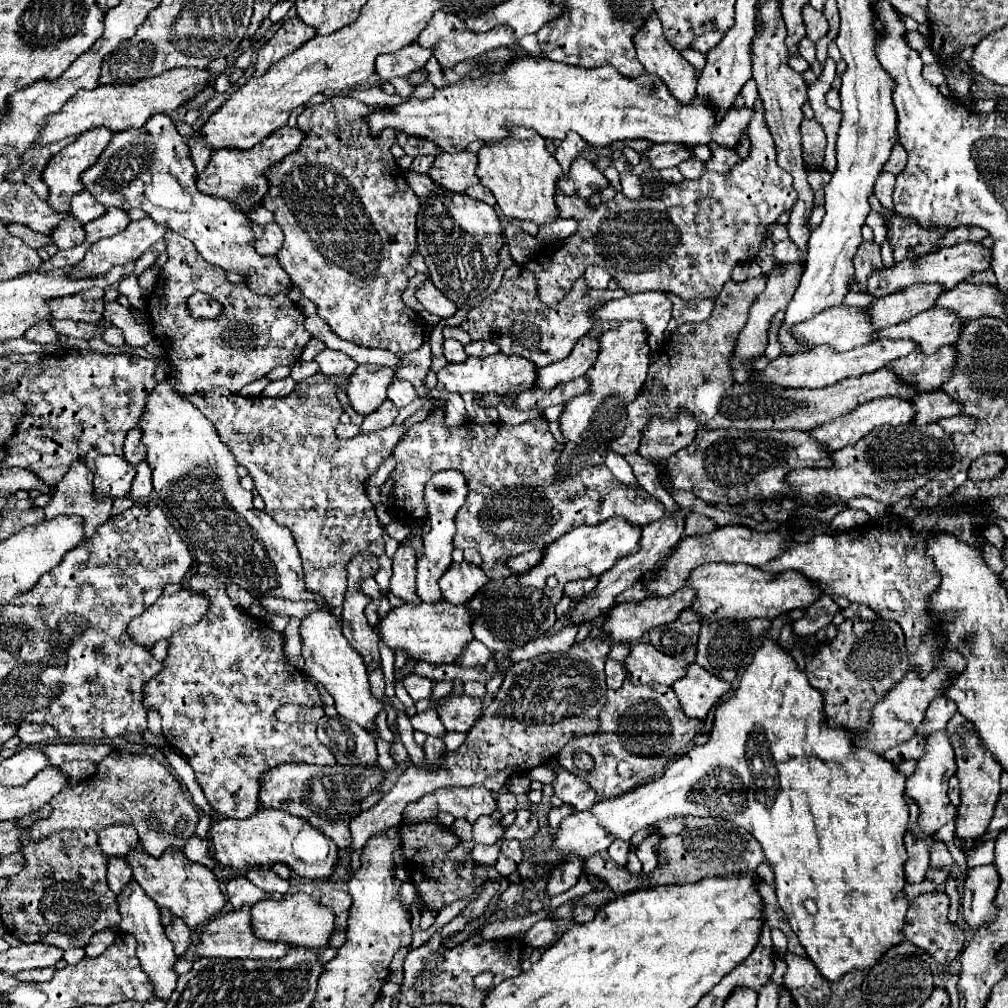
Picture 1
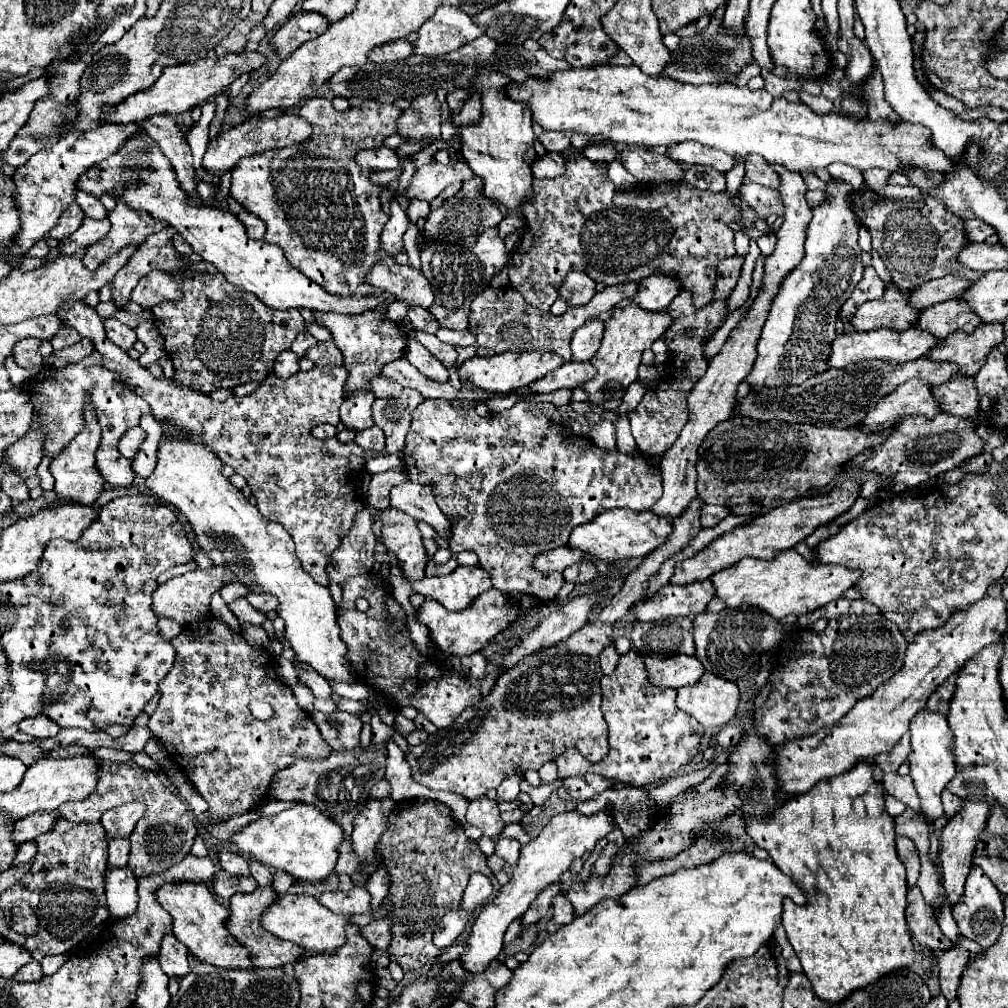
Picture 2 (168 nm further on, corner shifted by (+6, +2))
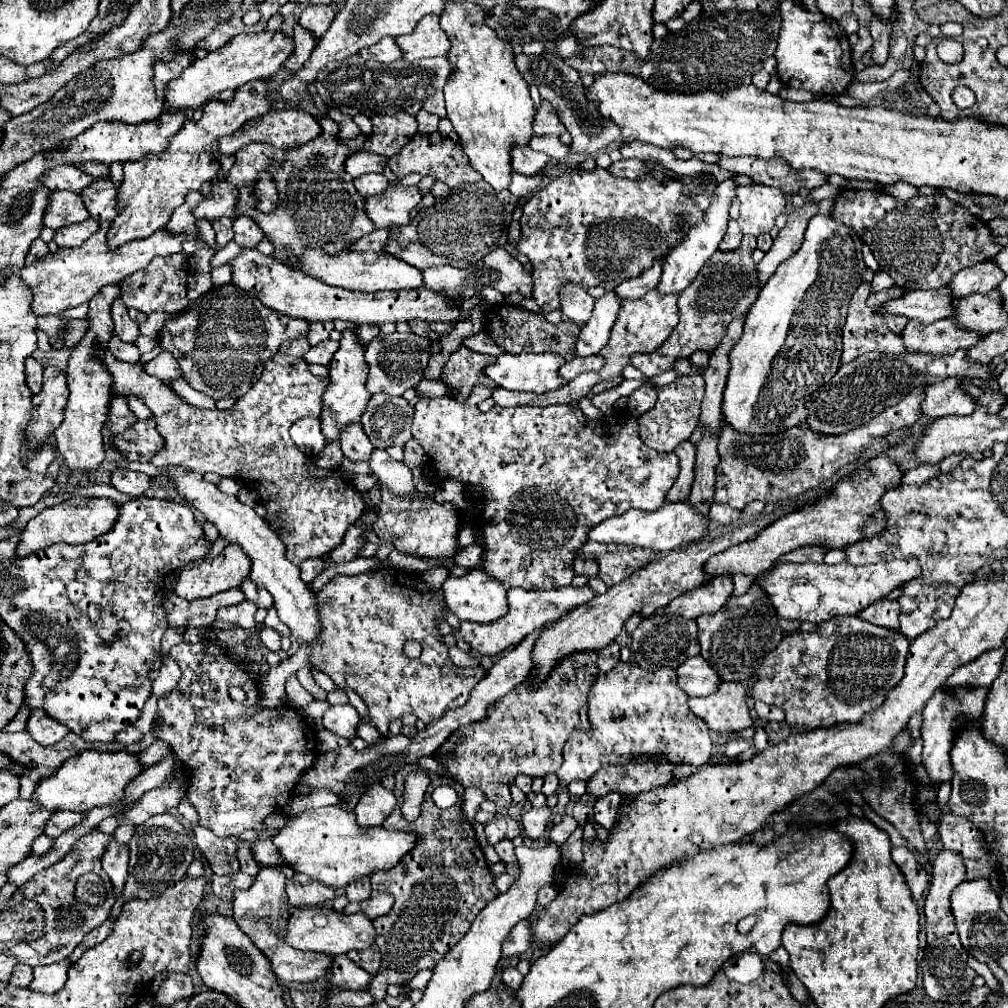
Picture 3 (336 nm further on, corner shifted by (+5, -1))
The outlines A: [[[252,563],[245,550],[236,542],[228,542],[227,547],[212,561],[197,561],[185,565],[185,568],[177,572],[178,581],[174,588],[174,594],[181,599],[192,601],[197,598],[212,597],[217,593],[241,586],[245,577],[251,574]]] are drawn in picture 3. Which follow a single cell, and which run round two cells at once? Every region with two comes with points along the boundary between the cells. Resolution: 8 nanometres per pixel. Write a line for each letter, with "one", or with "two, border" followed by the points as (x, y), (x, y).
A: one

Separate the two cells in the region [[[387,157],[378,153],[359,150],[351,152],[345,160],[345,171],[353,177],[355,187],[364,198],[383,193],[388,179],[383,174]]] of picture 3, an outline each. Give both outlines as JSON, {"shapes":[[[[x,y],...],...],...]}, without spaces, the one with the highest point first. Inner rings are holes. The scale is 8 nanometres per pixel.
{"shapes":[[[[359,150],[351,152],[345,160],[345,171],[353,180],[361,175],[377,173],[383,174],[387,164],[387,157],[378,153]]],[[[365,174],[354,179],[355,187],[364,198],[383,193],[388,188],[388,179],[384,174]]]]}

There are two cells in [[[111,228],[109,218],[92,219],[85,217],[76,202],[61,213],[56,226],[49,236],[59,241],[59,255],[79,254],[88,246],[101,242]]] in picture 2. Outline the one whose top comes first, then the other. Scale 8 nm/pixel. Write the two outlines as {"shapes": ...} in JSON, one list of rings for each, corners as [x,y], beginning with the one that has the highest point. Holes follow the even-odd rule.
{"shapes":[[[[73,202],[70,207],[64,210],[64,213],[61,213],[58,223],[56,223],[49,236],[57,241],[68,238],[71,234],[74,234],[75,230],[80,228],[84,217],[84,212],[80,209],[80,206]]],[[[84,217],[80,228],[75,230],[74,234],[59,241],[57,246],[59,255],[76,255],[85,251],[88,246],[101,242],[102,238],[108,235],[110,228],[109,218],[92,219]]]]}

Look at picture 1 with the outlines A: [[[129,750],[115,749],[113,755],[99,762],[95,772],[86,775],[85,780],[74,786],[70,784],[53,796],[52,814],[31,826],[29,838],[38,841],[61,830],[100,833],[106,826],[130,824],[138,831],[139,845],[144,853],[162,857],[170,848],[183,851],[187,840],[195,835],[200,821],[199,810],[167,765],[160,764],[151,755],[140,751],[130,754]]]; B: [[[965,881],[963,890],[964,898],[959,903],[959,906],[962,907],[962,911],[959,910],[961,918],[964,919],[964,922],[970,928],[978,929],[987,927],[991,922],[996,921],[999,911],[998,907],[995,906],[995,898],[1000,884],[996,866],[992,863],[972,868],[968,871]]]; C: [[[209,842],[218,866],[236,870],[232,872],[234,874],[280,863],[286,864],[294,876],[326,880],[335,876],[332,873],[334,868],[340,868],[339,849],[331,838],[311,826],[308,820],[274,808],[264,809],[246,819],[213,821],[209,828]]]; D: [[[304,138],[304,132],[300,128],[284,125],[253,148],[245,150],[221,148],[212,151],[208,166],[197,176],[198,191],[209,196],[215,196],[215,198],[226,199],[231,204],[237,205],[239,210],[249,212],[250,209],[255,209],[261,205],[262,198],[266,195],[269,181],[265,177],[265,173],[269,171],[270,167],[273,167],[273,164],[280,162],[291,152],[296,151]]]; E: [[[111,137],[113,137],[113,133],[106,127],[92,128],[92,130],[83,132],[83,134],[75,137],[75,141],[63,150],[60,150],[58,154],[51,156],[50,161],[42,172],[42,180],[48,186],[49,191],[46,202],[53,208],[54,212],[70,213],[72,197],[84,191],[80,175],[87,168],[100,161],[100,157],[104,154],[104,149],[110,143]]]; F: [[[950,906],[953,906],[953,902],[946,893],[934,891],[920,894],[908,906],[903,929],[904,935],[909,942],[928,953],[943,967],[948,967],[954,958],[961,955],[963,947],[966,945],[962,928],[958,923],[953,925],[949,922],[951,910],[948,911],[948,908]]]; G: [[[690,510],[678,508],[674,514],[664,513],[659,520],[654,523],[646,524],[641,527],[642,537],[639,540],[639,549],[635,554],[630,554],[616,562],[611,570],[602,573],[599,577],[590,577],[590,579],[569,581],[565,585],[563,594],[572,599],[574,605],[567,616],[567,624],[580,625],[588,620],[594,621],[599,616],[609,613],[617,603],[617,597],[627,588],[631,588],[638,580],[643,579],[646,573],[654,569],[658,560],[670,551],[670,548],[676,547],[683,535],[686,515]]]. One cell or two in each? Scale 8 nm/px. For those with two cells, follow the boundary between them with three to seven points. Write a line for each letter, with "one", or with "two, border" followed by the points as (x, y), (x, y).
A: one
B: one
C: one
D: one
E: one
F: one
G: two, border (597, 577), (598, 581), (593, 589), (574, 604)

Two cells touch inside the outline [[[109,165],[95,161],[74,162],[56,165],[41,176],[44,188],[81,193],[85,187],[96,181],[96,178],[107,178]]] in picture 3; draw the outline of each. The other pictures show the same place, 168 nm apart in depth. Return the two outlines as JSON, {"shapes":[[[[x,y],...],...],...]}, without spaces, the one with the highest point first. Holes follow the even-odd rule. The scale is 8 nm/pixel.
{"shapes":[[[[82,161],[72,163],[74,168],[80,169],[82,173],[87,173],[90,177],[107,178],[110,174],[110,167],[106,163],[95,161]]],[[[73,164],[56,165],[41,176],[42,185],[50,191],[66,190],[81,193],[93,181],[96,181],[95,177],[82,173],[80,169],[74,168]]]]}

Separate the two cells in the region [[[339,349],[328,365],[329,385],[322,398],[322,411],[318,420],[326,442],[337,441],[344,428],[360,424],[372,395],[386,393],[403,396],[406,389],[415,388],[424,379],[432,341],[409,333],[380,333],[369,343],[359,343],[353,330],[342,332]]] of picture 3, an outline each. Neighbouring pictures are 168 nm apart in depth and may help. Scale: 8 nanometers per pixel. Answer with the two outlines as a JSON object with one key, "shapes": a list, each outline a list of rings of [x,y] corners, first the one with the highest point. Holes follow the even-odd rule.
{"shapes":[[[[353,330],[343,331],[340,339],[339,349],[334,353],[328,365],[329,385],[323,393],[322,411],[318,418],[326,442],[339,440],[340,433],[344,428],[348,428],[348,425],[360,424],[361,417],[372,396],[366,389],[369,372],[368,365],[364,361],[366,344],[357,341]]],[[[380,333],[375,339],[366,343],[364,361],[369,372],[366,381],[368,393],[386,393],[390,396],[403,396],[406,389],[415,388],[424,379],[425,369],[429,361],[429,349],[432,341],[427,337],[419,337],[409,333]]]]}

